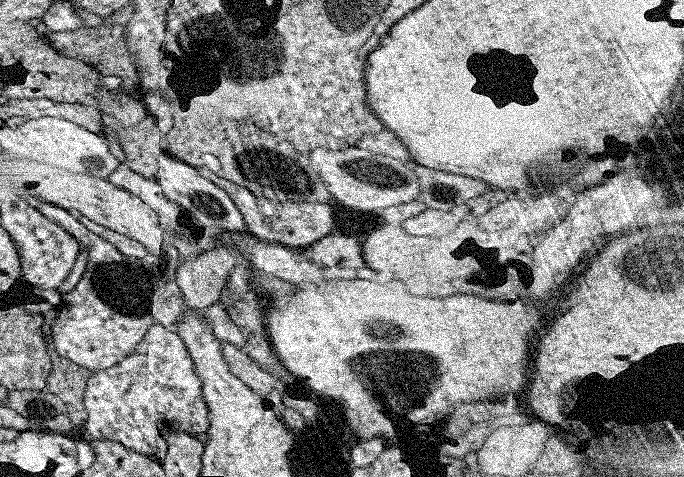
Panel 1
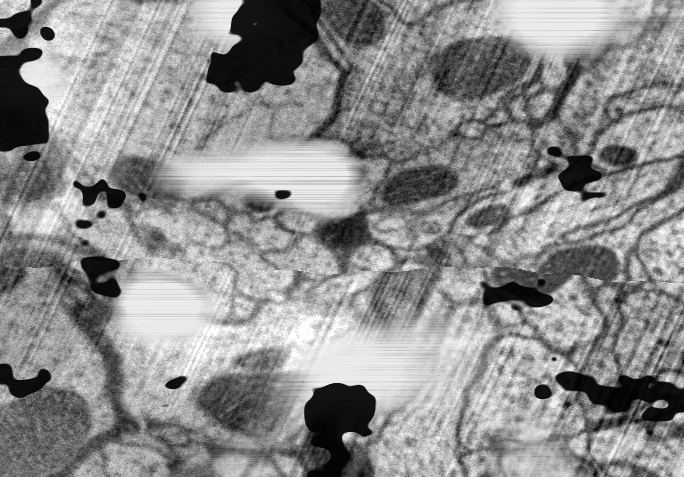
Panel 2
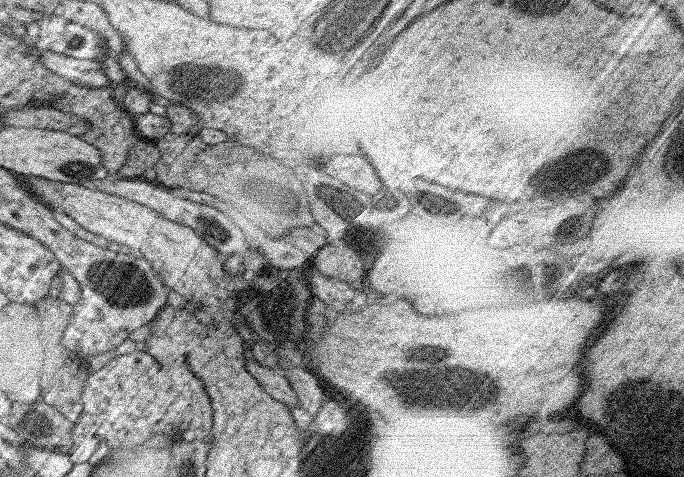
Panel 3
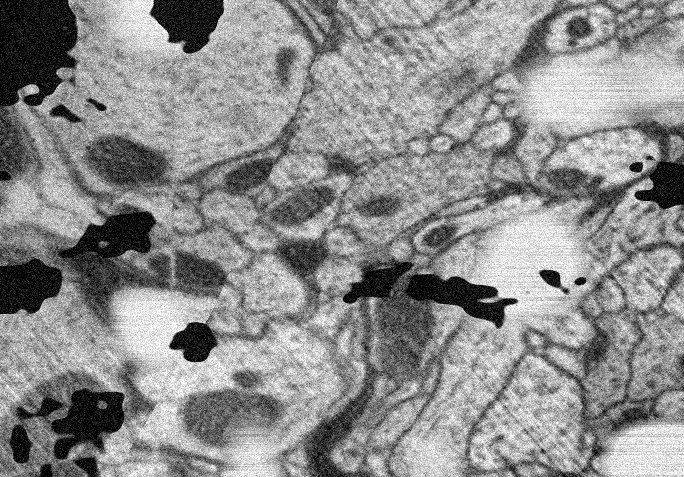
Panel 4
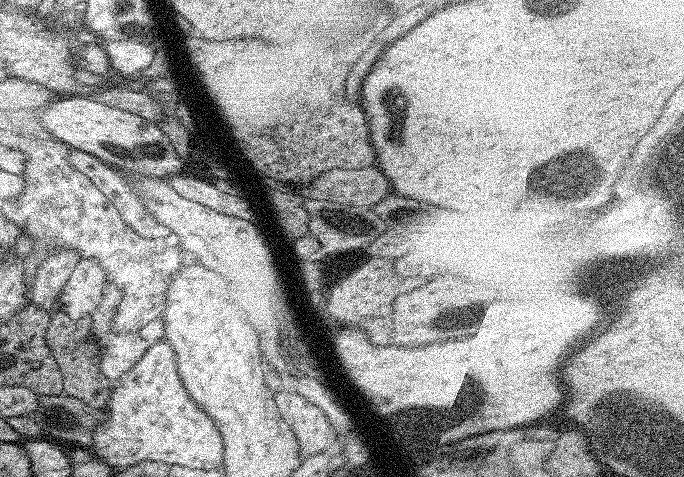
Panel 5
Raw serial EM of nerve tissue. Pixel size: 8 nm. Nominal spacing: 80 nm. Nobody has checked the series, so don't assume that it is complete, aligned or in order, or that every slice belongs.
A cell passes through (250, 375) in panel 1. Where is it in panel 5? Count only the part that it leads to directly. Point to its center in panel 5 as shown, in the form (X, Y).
(314, 437)

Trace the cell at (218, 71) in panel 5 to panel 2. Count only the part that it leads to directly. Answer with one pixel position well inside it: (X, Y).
(410, 87)

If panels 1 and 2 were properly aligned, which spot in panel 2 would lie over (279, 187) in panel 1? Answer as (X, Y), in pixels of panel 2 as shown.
(419, 196)

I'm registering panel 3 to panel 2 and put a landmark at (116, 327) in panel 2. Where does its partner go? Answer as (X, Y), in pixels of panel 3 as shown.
(572, 317)

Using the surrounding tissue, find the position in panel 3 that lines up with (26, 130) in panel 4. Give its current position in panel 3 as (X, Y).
(673, 139)

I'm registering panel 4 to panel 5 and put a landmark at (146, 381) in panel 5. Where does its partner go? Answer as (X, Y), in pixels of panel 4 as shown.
(543, 388)

